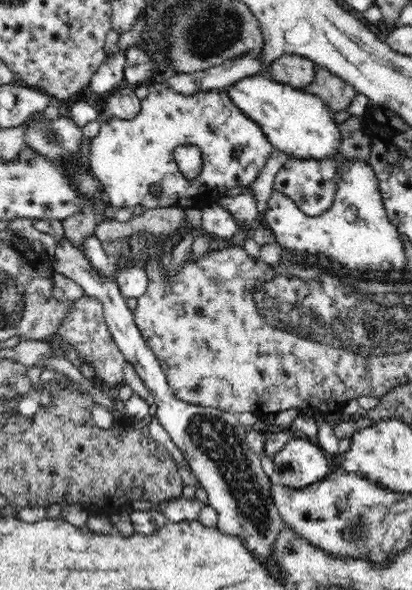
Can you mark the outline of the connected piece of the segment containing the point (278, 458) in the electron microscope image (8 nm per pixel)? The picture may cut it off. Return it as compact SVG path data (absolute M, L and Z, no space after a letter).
M290 439L272 458L277 483L301 489L323 481L330 472L327 454L311 439Z

